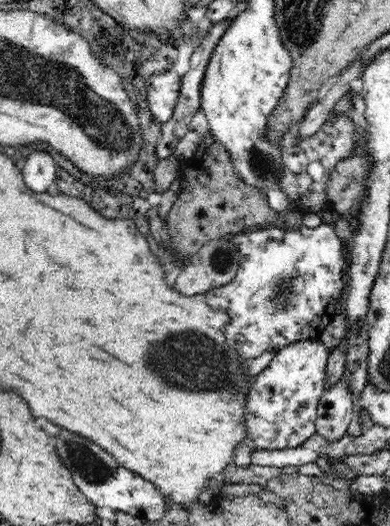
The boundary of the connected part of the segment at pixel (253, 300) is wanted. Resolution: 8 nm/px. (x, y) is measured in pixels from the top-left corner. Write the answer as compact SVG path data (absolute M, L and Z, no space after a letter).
M322 223L314 229L304 225L278 228L268 227L248 234L229 235L228 239L237 247L238 271L230 283L206 291L208 305L222 309L229 315L224 337L228 346L236 350L240 362L252 361L265 351L278 351L281 347L300 340L316 341L330 321L333 321L337 303L345 286L345 269L350 267L351 255L336 235L334 226Z

